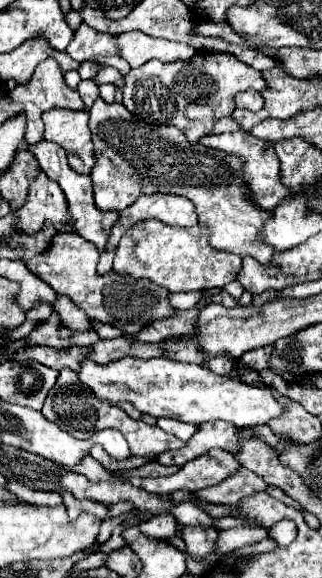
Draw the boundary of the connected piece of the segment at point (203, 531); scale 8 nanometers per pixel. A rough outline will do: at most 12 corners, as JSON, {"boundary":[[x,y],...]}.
{"boundary":[[184,525],[192,557],[204,559],[218,537],[214,527]]}

